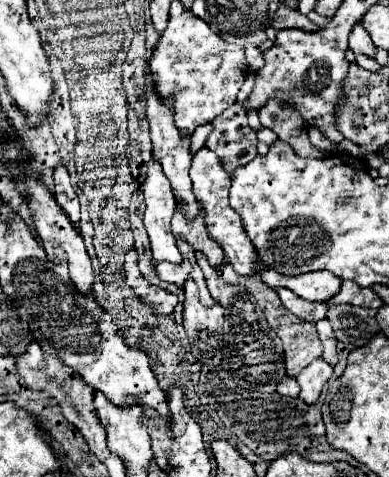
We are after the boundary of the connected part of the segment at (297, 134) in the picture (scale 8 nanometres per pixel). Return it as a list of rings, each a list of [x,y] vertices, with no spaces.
[[[269,102],[259,112],[259,120],[265,128],[273,130],[279,136],[279,140],[287,142],[295,150],[297,156],[319,158],[319,160],[327,158],[327,152],[315,148],[309,142],[307,124],[299,118],[299,114],[295,114],[295,110],[291,110],[291,106],[281,106],[279,102]]]

